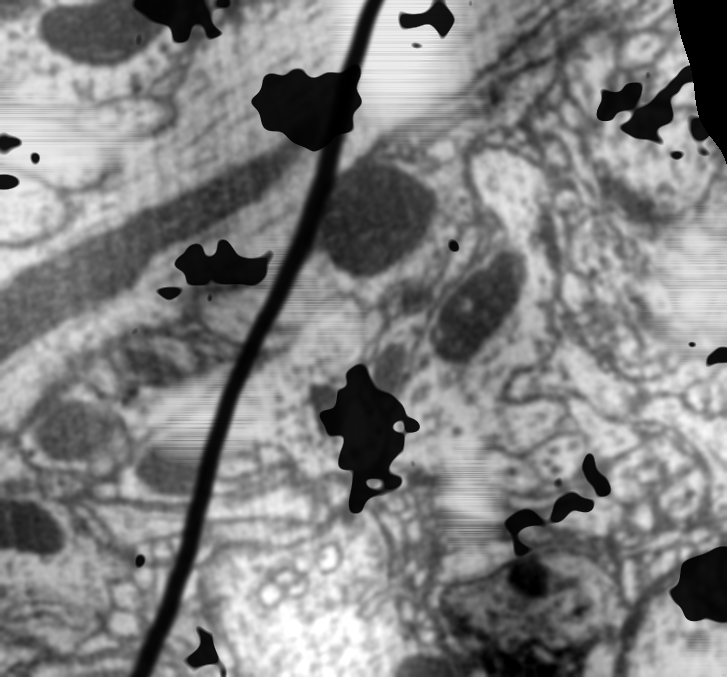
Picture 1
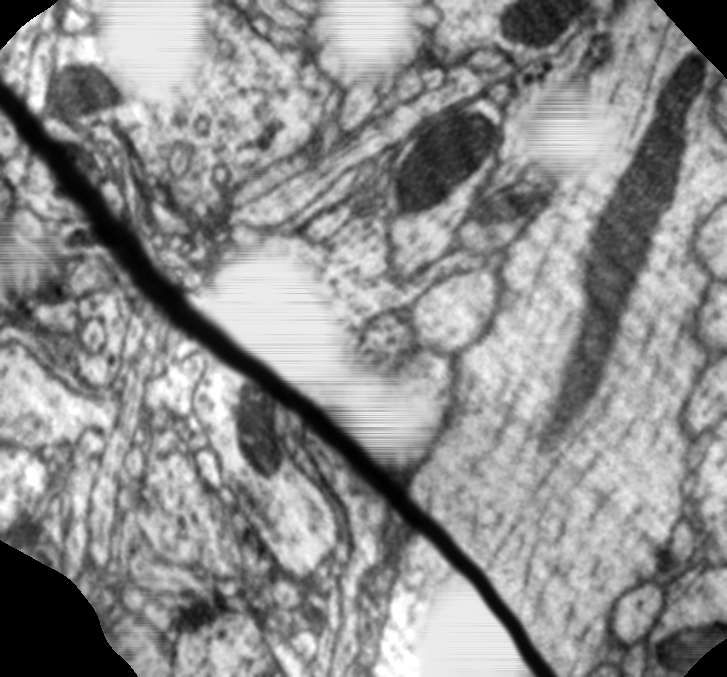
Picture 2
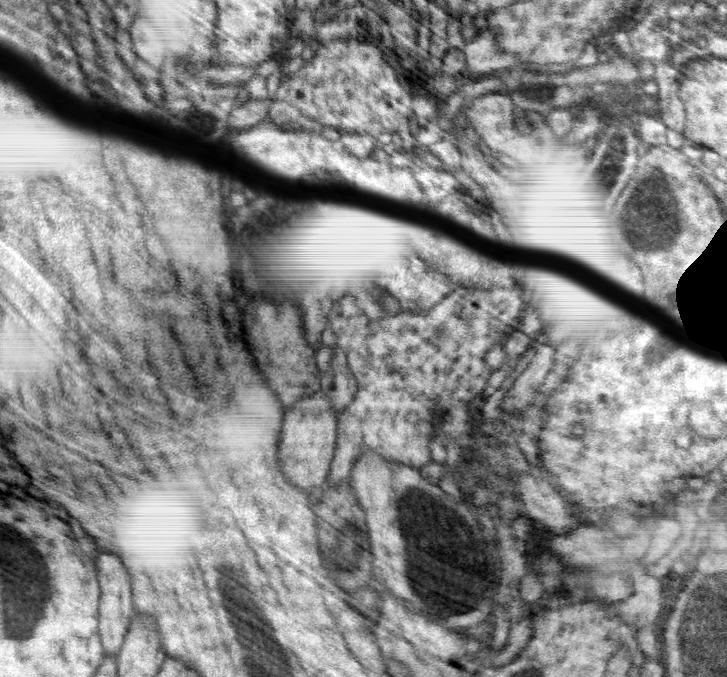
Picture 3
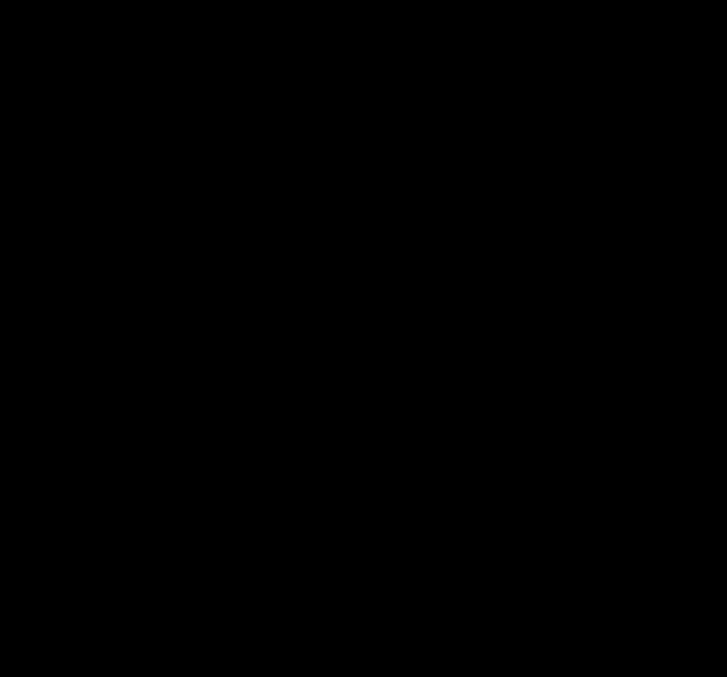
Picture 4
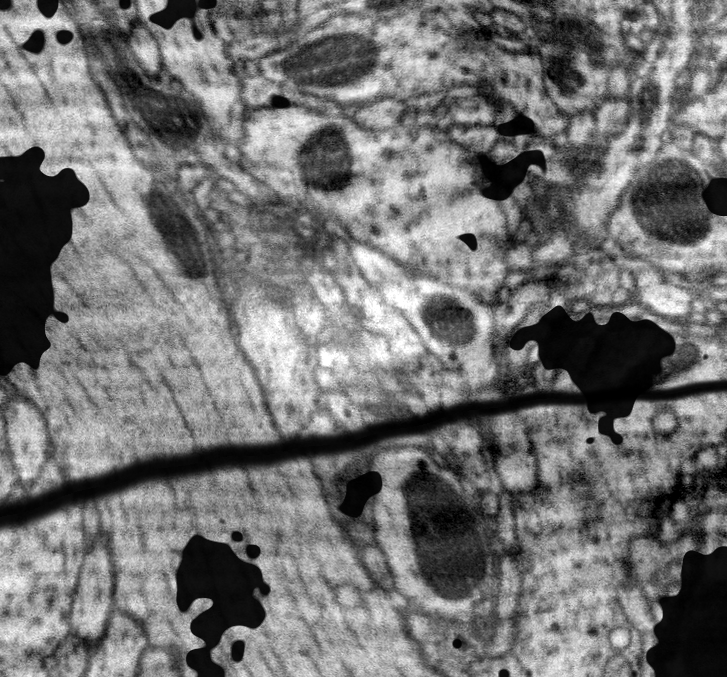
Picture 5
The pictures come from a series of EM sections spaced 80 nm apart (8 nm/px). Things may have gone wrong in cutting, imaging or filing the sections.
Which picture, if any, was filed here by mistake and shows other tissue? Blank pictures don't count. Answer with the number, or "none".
none

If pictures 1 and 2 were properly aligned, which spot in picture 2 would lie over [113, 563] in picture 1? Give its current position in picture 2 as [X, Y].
[461, 35]

